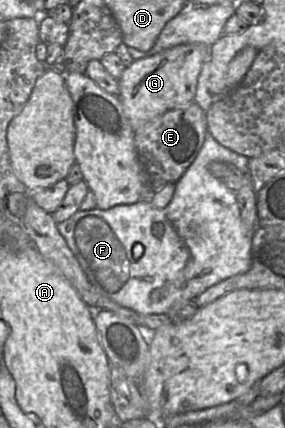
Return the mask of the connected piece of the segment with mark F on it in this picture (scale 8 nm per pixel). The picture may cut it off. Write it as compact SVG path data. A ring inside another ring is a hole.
M207 131L196 158L181 178L174 182L175 192L166 207L156 208L150 200L141 200L107 210L78 211L57 224L59 233L88 280L101 294L139 315L167 315L175 305L193 300L216 283L250 269L253 231L249 231L241 220L236 193L208 170L213 161L231 163L249 175L249 158L222 146Z

